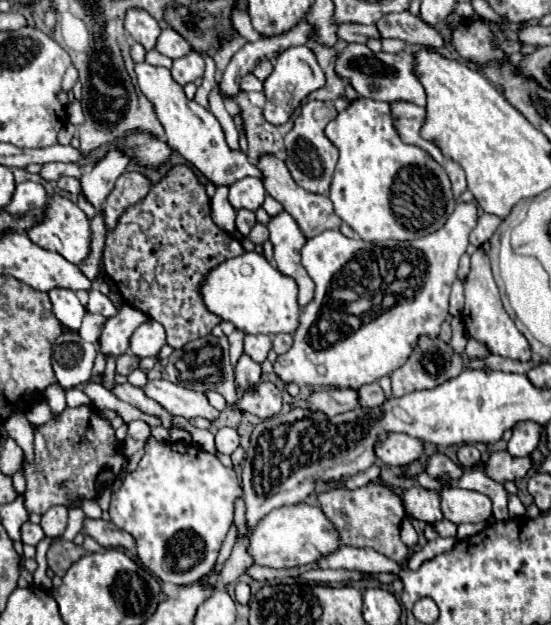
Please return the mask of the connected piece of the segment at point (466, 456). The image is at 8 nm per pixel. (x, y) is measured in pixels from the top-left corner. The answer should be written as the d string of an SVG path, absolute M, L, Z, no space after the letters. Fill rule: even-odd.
M466 444L458 450L458 460L464 468L474 468L478 462L480 462L480 452L476 450L476 446L472 444Z

